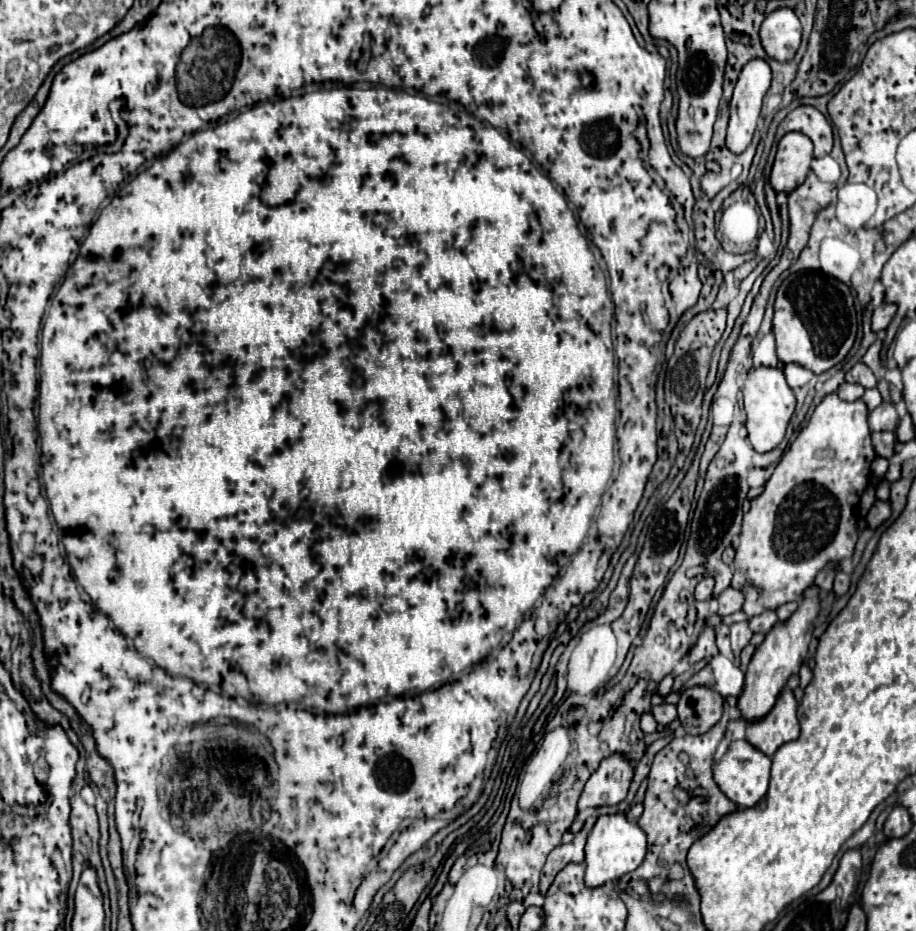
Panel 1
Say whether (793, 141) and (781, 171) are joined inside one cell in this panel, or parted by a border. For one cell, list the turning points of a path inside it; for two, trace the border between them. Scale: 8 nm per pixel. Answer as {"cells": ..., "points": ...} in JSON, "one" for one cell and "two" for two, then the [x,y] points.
{"cells":"one","points":[[792,158]]}

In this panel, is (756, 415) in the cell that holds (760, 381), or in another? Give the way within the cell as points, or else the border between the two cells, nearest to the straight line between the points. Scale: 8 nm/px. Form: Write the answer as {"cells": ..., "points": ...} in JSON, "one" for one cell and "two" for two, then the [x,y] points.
{"cells":"one","points":[[766,398]]}

